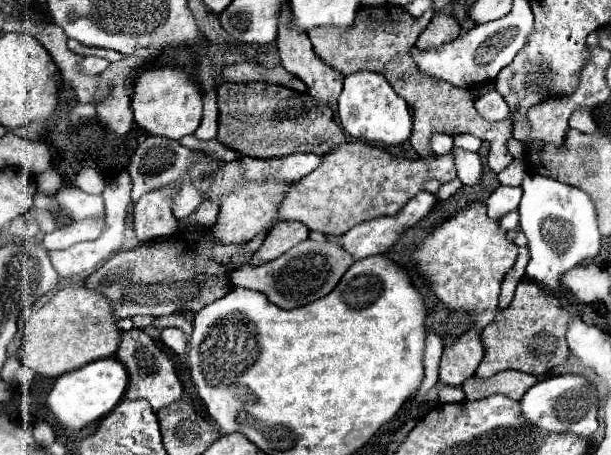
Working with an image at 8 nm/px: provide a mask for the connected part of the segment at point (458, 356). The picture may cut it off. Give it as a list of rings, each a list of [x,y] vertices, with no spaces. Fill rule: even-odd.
[[[469,329],[463,333],[451,349],[441,359],[439,367],[439,379],[445,385],[461,385],[465,379],[475,375],[477,365],[483,359],[483,339],[481,331]]]

